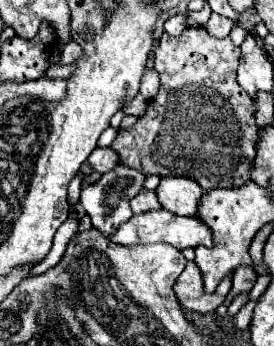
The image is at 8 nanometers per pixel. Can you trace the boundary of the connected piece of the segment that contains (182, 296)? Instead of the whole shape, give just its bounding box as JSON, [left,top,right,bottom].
[174,262,232,314]

